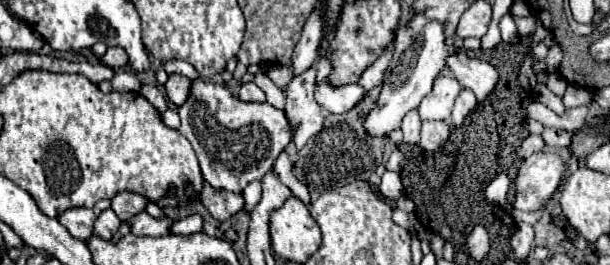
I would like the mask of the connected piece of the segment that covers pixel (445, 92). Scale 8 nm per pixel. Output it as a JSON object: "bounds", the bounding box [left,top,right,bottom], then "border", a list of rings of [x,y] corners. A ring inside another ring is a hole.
{"bounds":[419,76,463,120],"border":[[[439,76],[433,84],[433,90],[419,104],[419,116],[423,120],[449,120],[455,98],[459,96],[463,86],[455,78]]]}

